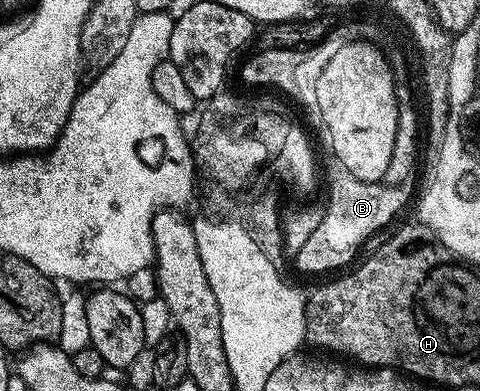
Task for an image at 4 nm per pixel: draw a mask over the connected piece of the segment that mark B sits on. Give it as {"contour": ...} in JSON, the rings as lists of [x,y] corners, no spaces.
{"contour":[[[335,169],[331,175],[331,196],[325,202],[324,219],[317,229],[313,230],[309,239],[302,245],[299,252],[293,255],[295,267],[299,271],[304,271],[307,275],[323,275],[326,271],[338,272],[346,268],[351,258],[359,251],[359,246],[366,241],[370,235],[375,235],[403,206],[407,203],[406,186],[388,186],[387,183],[380,181],[378,183],[366,183],[361,181],[355,175],[350,175],[348,171]]]}

